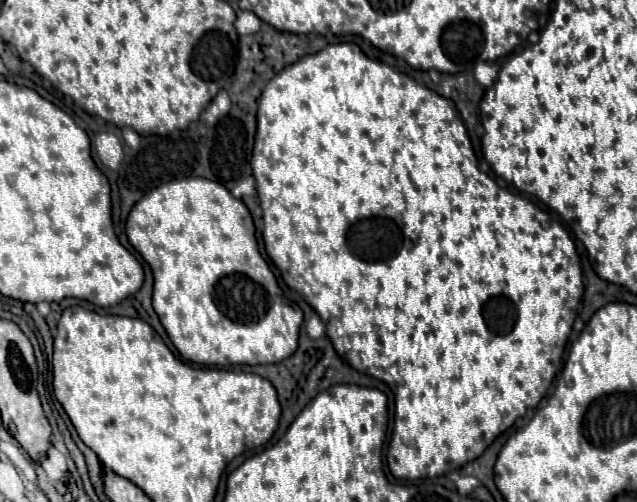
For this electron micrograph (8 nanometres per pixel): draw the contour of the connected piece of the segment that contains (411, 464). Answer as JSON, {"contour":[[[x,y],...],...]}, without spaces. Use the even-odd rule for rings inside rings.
{"contour":[[[355,43],[327,45],[319,53],[305,55],[297,63],[285,67],[263,89],[251,167],[263,209],[265,249],[279,267],[285,283],[299,291],[319,313],[327,325],[327,337],[335,351],[351,367],[391,383],[389,387],[395,393],[395,425],[387,449],[387,463],[397,479],[435,477],[451,467],[461,467],[473,461],[505,429],[509,429],[517,417],[525,415],[525,407],[533,409],[543,399],[557,375],[567,337],[577,317],[577,305],[583,297],[579,255],[563,225],[527,197],[513,195],[509,189],[499,187],[495,179],[479,171],[467,129],[453,101],[419,85],[409,75],[399,73],[385,63],[369,59]]]}

